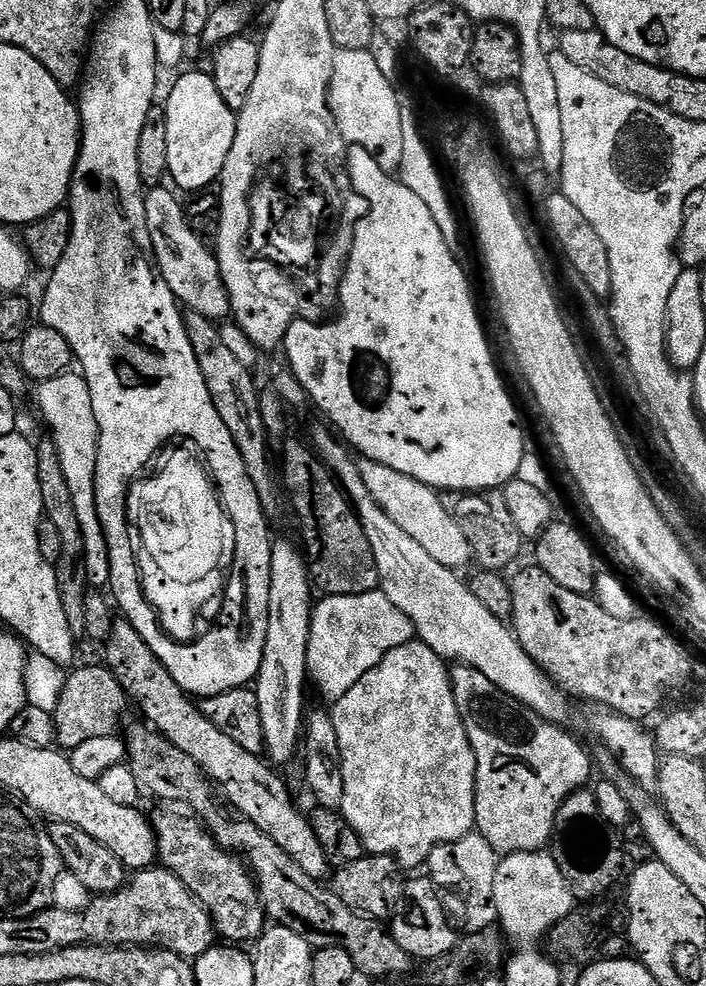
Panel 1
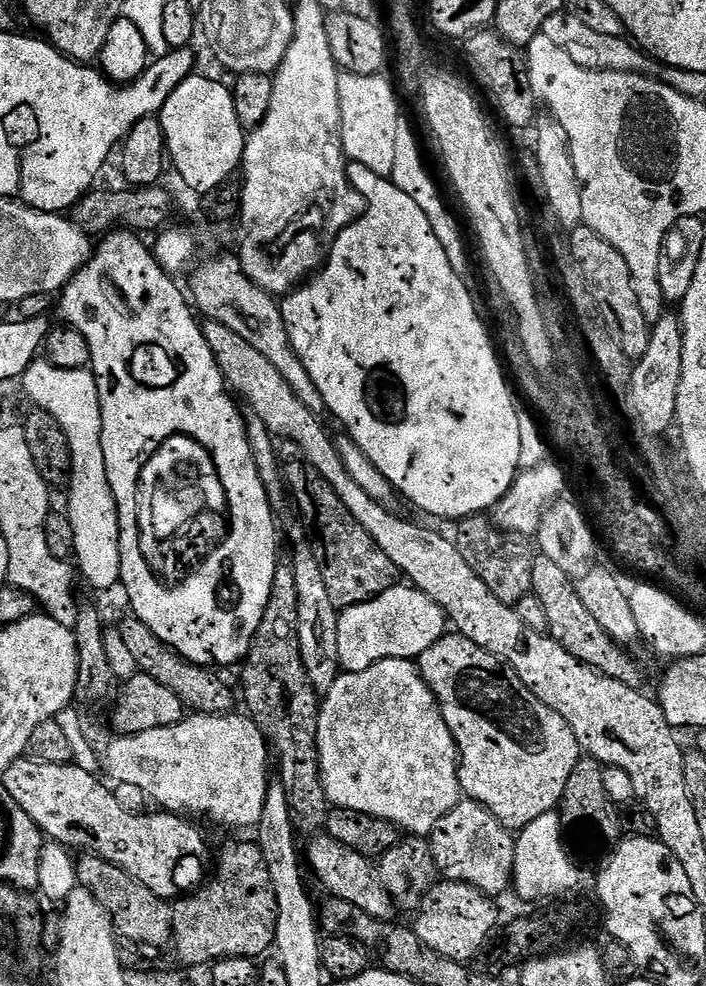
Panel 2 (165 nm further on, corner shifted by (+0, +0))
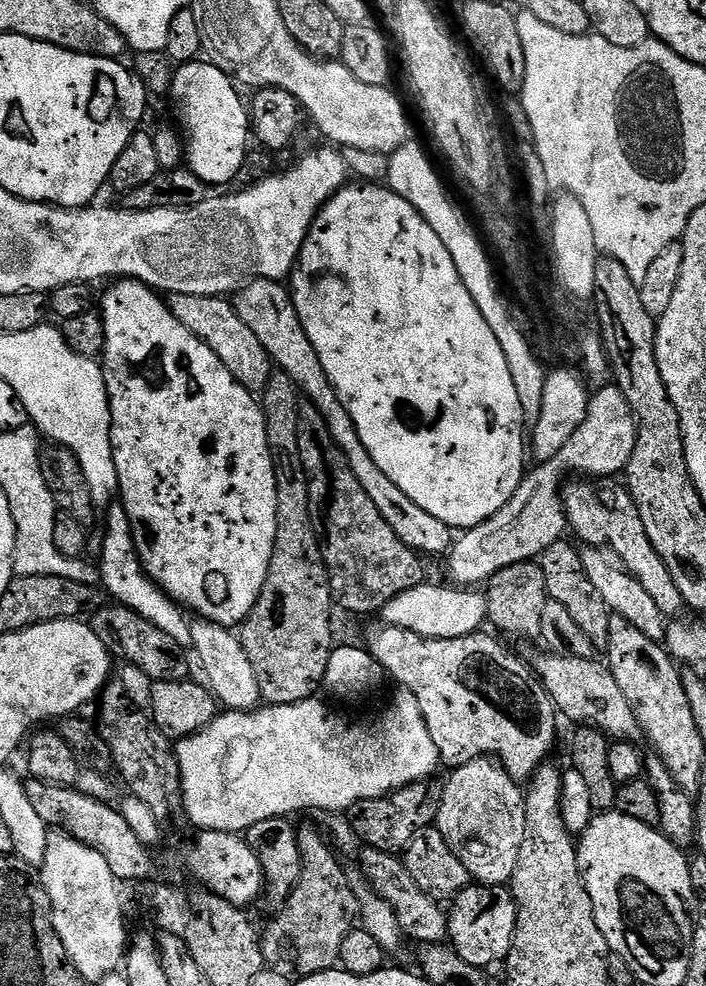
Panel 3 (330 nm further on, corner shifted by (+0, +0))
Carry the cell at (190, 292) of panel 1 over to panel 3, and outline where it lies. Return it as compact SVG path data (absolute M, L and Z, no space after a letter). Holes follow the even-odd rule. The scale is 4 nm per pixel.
M253 278L235 293L234 303L238 318L242 318L242 322L246 322L246 326L250 326L250 331L258 338L258 342L262 342L273 365L279 371L285 372L295 382L297 393L303 399L309 400L320 411L326 422L326 430L330 430L330 438L334 438L334 442L346 458L350 470L354 470L354 478L358 478L362 490L366 490L366 495L370 497L370 502L374 502L378 514L382 514L382 518L386 518L390 530L394 530L394 534L398 534L398 538L402 538L404 545L407 548L413 548L417 554L423 554L425 557L440 555L443 557L454 543L453 529L448 528L446 522L438 522L438 518L434 518L434 514L426 514L426 510L422 510L422 506L418 506L418 502L406 498L406 494L402 494L402 490L398 490L398 486L394 486L394 482L390 482L390 478L386 478L386 474L382 474L378 462L374 462L374 458L370 458L370 450L366 450L366 446L362 446L362 442L358 438L358 430L352 425L350 414L346 414L346 406L342 406L342 398L338 398L330 378L326 378L326 369L323 368L322 362L318 362L318 354L314 350L314 346L310 346L310 338L306 338L306 330L302 330L302 322L298 318L298 310L292 301L291 291L283 283Z

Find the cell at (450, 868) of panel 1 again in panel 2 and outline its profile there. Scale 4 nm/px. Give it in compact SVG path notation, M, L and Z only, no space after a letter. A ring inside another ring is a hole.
M464 798L455 804L432 827L430 843L432 863L443 879L474 886L489 898L497 898L504 891L509 891L516 841L513 833L503 828L478 802Z

